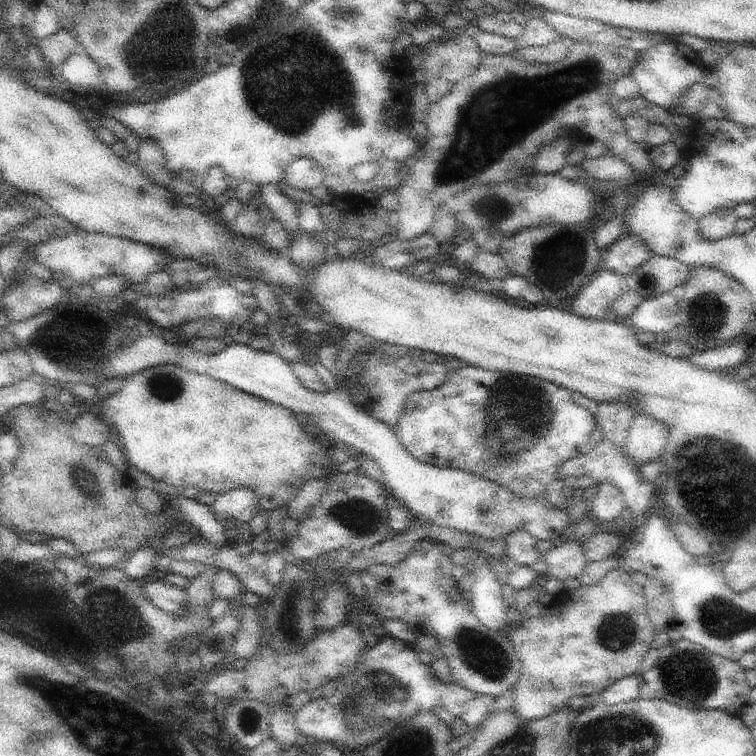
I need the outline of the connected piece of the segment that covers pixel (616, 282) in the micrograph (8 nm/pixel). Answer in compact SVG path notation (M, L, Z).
M603 268L591 270L591 276L587 276L587 282L581 286L571 312L585 320L609 320L611 306L623 292L627 292L623 276Z

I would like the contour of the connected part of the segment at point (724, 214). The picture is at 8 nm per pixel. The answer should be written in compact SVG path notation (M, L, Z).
M733 208L713 210L711 214L705 214L703 218L697 220L697 228L699 228L701 238L709 240L709 242L733 236L735 224L737 224L737 216L735 216Z

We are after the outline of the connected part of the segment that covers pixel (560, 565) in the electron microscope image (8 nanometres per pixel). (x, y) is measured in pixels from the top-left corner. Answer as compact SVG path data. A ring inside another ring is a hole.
M563 542L561 546L553 546L545 556L543 562L547 566L547 576L555 580L569 580L569 578L583 578L583 568L589 562L583 554L583 546L577 542Z

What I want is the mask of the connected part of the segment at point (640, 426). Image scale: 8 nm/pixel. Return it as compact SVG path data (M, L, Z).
M637 414L629 428L625 450L629 458L641 468L645 464L659 462L667 446L667 440L669 440L669 430L665 424L661 424L651 416Z

